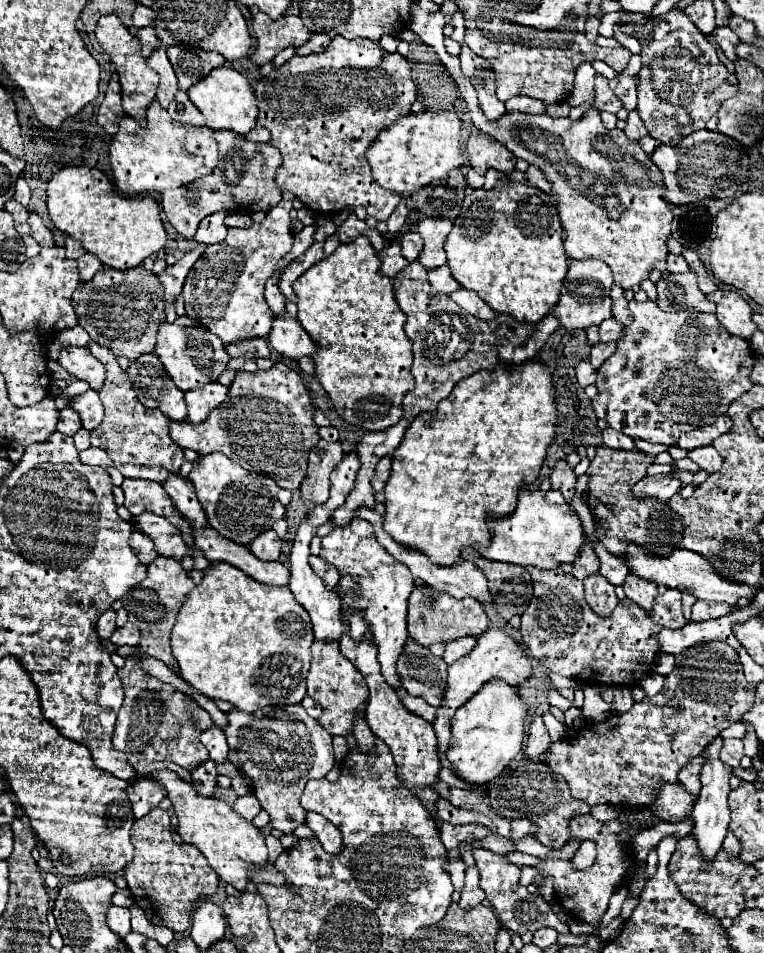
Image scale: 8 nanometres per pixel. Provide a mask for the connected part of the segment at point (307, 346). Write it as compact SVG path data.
M290 316L274 318L268 342L278 354L292 360L298 360L302 356L314 356L318 350L318 346L310 340L308 332L300 326L300 322Z

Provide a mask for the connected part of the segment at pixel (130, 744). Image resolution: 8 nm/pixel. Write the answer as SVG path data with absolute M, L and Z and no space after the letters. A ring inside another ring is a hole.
M126 660L126 666L120 668L118 674L124 688L124 704L118 712L116 730L112 736L114 748L134 754L140 760L176 762L188 770L206 762L208 750L200 742L200 732L210 726L208 712L202 710L188 694L172 690L170 684L146 674L132 660Z

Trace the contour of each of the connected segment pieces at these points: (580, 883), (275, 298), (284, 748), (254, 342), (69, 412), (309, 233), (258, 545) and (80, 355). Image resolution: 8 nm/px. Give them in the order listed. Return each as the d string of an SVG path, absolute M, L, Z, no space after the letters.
M590 814L576 816L570 822L572 838L578 838L578 840L594 840L596 842L596 848L598 848L598 856L596 856L596 862L592 864L592 868L588 868L588 870L574 870L568 860L550 860L550 858L544 858L536 866L536 870L540 874L554 878L554 890L556 890L556 896L558 896L560 904L566 910L570 910L574 916L578 916L580 920L584 920L584 922L588 922L592 926L598 926L602 914L608 908L610 896L616 892L616 888L632 872L634 860L628 854L624 854L624 850L618 844L618 832L622 832L626 828L630 828L630 824L622 824L620 820L598 822Z
M272 276L268 280L268 284L266 284L266 300L268 300L268 304L270 304L274 314L284 314L286 298L284 298L284 294L278 288L278 276Z
M302 706L294 708L294 718L230 710L228 724L224 728L230 746L228 760L238 768L238 772L250 778L254 796L270 814L270 826L284 834L292 834L294 828L306 820L306 810L300 804L306 782L312 778L324 778L334 766L332 736L328 730L310 718Z
M248 338L248 342L236 342L236 344L228 344L226 346L228 356L238 358L238 356L268 356L270 348L266 344L264 338Z
M66 406L64 410L60 410L60 422L56 426L58 432L74 436L80 428L82 428L82 422L80 422L80 414L76 414L76 410L72 410L70 406Z
M304 226L298 234L294 234L294 246L290 250L290 256L286 256L286 262L292 262L294 258L298 258L312 242L314 242L314 230L316 226Z
M268 530L264 534L260 534L252 544L250 550L256 558L260 560L278 560L280 556L280 548L282 548L282 540L274 530Z
M72 346L64 348L60 352L58 362L64 370L68 370L78 380L86 380L90 384L90 388L94 388L94 390L98 390L106 378L106 370L104 370L102 362L96 360L86 346L84 348L72 348Z

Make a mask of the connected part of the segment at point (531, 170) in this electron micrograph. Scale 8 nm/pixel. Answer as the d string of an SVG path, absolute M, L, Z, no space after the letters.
M528 166L528 170L526 170L526 178L528 178L528 184L538 186L538 188L544 190L546 194L550 194L550 182L548 182L546 176L540 172L540 168L536 168L536 166Z

